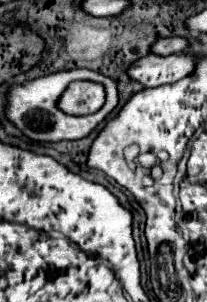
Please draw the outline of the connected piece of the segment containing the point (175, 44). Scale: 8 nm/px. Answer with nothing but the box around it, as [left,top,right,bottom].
[152,37,190,55]

